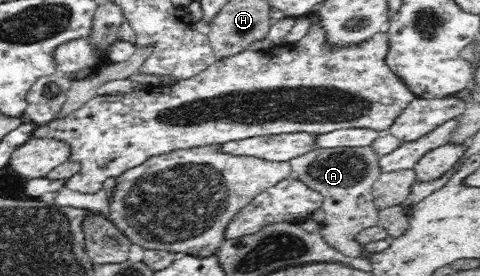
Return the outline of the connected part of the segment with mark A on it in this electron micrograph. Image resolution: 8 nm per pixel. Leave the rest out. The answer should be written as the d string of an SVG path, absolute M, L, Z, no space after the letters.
M315 148L288 162L295 178L323 196L321 208L325 217L319 228L322 238L344 256L360 256L363 245L355 244L354 236L364 228L376 226L380 220L379 208L374 204L372 196L372 186L381 174L378 154L374 148Z

